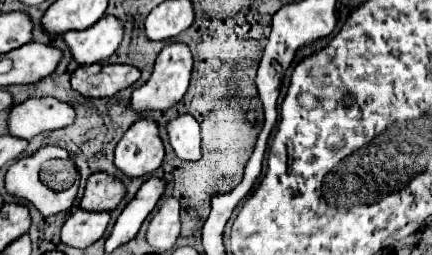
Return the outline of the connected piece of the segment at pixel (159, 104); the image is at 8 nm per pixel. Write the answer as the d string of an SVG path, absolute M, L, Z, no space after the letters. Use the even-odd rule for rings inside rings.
M167 44L157 62L155 62L155 70L151 74L151 78L133 90L131 94L131 108L135 112L149 112L149 110L167 110L171 106L175 106L177 102L181 102L181 98L187 92L189 86L189 78L191 78L191 68L193 68L193 58L191 58L191 50L187 44Z

